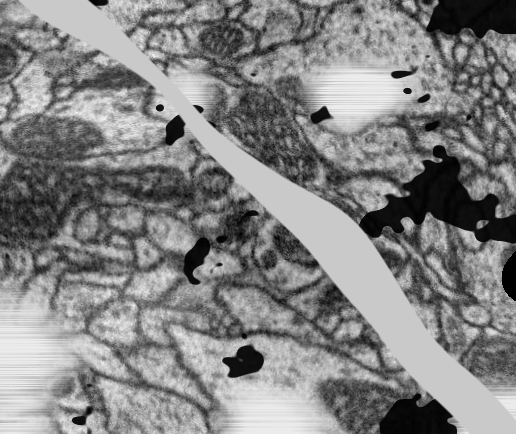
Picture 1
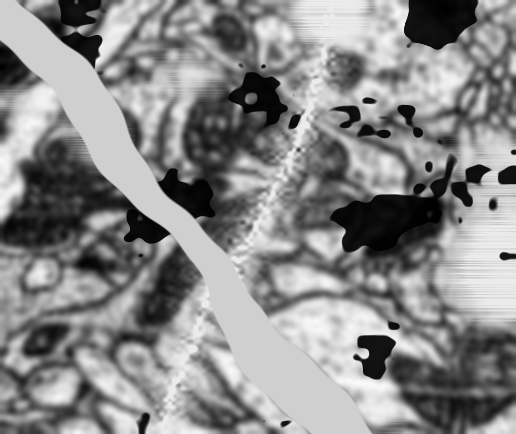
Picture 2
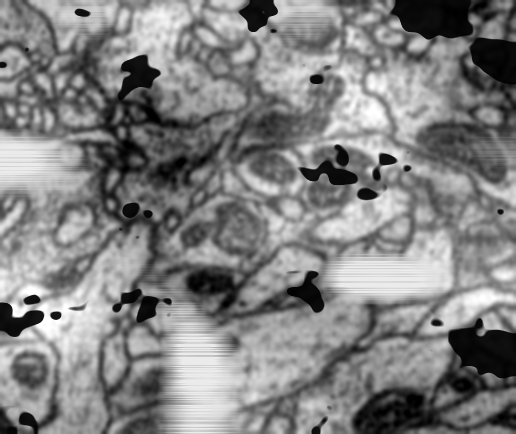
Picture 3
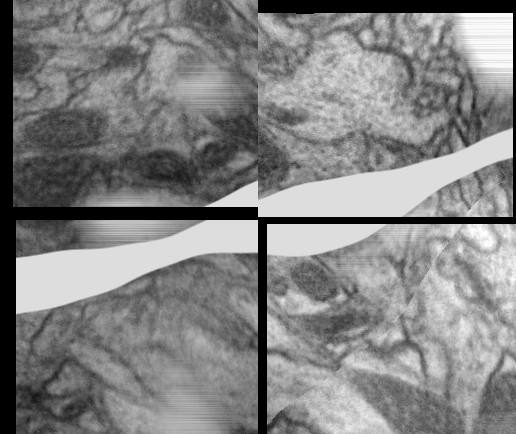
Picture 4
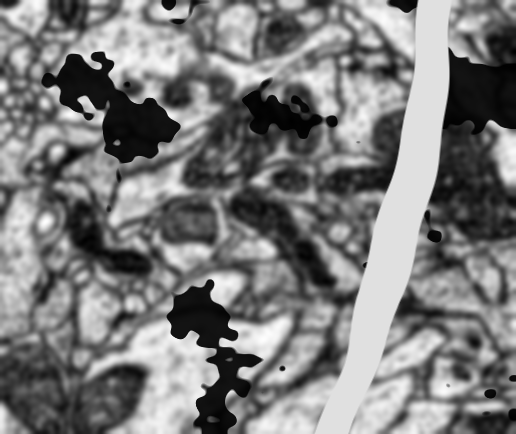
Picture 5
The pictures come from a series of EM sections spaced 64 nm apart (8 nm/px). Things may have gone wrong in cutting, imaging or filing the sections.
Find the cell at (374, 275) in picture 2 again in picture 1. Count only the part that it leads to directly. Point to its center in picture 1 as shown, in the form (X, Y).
(349, 331)

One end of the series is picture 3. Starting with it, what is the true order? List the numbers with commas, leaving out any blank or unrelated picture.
3, 4, 1, 5, 2

